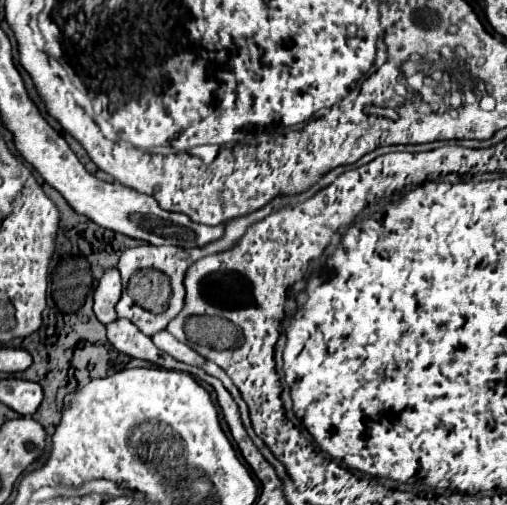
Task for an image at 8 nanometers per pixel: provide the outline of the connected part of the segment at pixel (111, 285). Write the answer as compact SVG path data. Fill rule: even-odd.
M115 267L105 269L99 285L93 289L93 311L97 319L107 325L113 319L117 319L115 303L121 297L121 277Z

